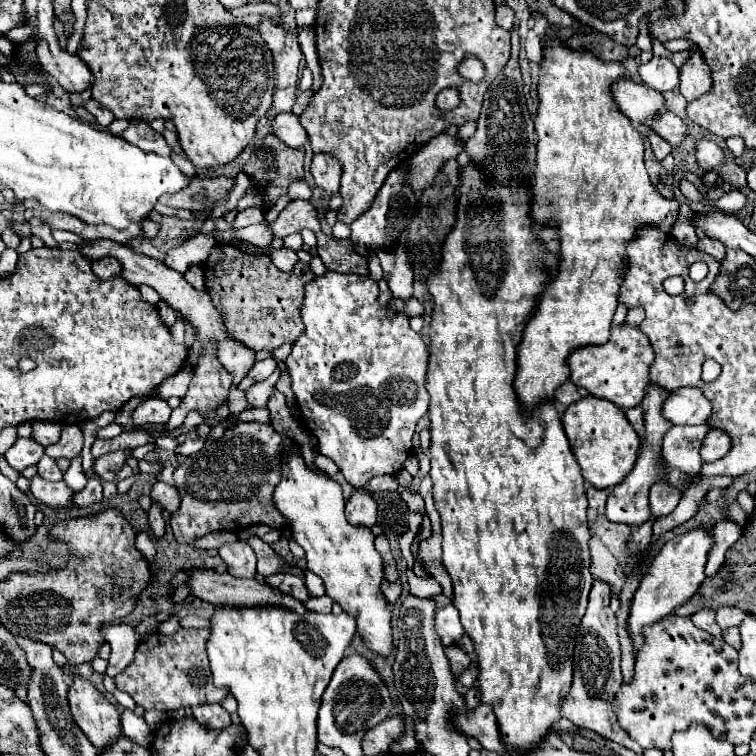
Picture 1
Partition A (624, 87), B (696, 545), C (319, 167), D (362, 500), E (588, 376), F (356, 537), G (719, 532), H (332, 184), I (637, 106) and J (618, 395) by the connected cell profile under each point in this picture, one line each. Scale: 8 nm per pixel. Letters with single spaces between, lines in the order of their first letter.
A I
B
C H
D
E J
F
G

